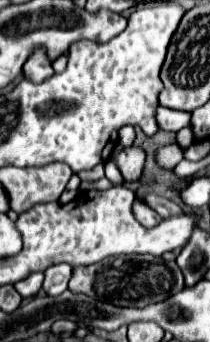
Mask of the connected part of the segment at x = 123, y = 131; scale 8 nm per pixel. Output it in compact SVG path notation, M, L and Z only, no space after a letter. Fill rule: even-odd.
M124 126L118 132L118 143L123 145L125 148L132 146L135 138L136 133L133 126Z

